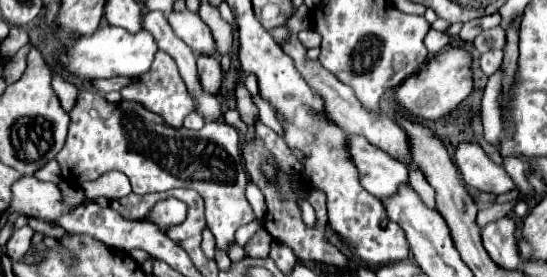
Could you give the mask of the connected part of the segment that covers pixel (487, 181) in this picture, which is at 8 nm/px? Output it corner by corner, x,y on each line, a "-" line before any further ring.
460,142
454,152
454,164
458,166
462,180
470,188
504,194
516,186
506,170
494,164
476,142

